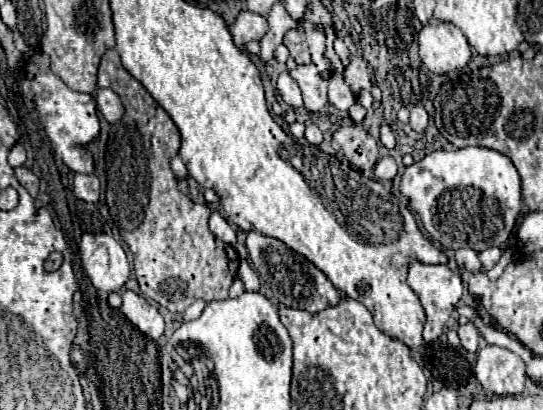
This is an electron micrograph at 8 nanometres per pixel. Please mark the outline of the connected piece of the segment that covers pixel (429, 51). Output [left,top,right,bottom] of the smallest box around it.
[418,20,470,74]

